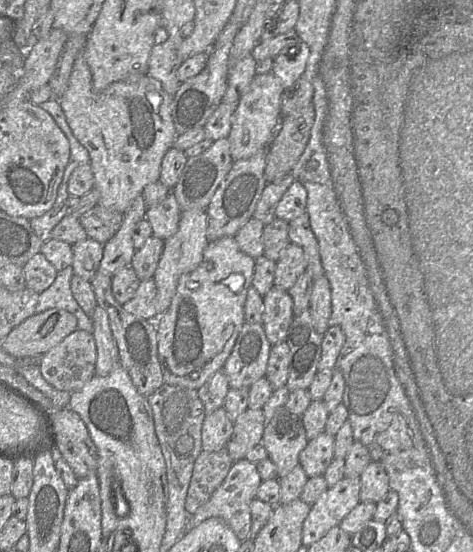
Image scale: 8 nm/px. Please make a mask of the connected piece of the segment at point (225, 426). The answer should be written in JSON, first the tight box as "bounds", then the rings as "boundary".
{"bounds":[202,407,234,451],"boundary":[[[221,407],[205,416],[202,425],[202,449],[218,451],[226,447],[234,429],[234,422]]]}

